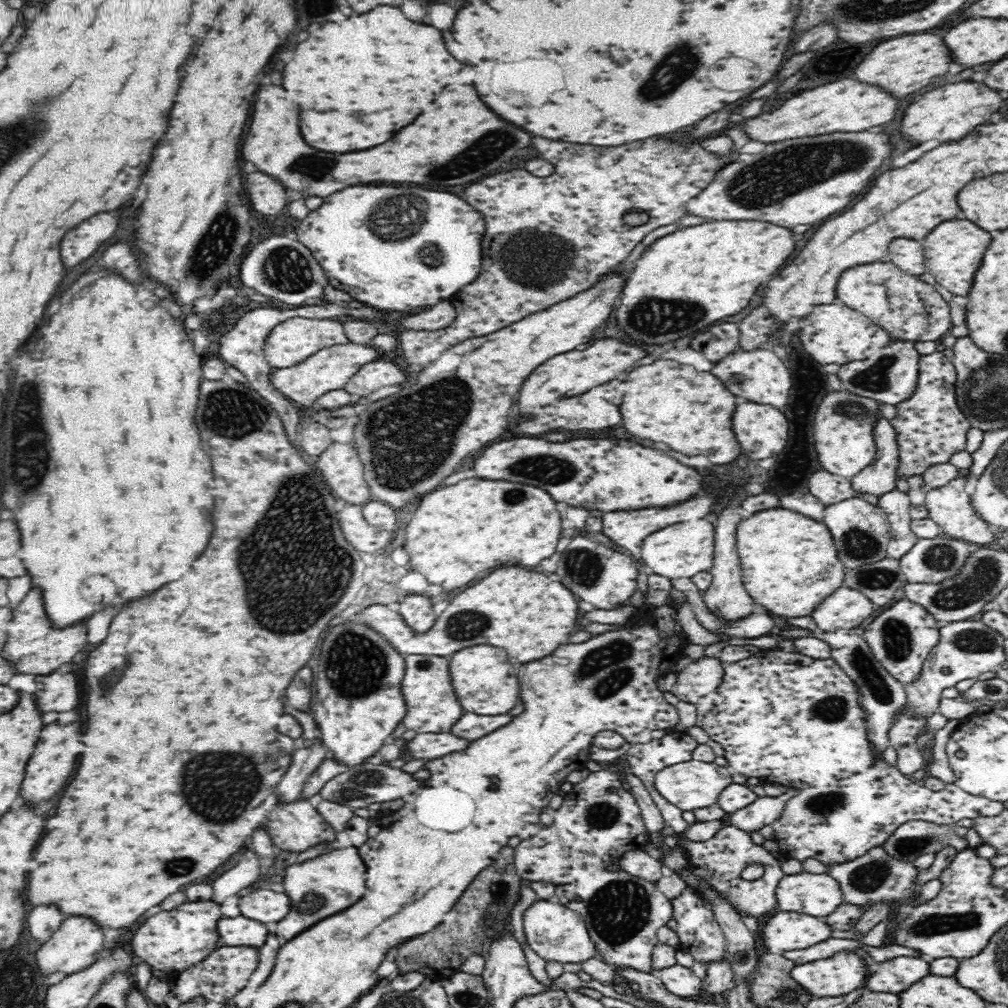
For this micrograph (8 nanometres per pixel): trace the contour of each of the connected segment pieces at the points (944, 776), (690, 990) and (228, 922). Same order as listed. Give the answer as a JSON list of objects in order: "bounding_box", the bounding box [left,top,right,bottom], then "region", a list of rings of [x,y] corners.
[{"bounding_box":[927,719,960,784],"region":[[[960,719],[949,720],[945,727],[938,729],[935,732],[935,740],[931,746],[932,762],[927,768],[929,775],[944,781],[945,784],[952,784],[956,780],[949,766],[945,748],[950,735],[954,734],[960,722]]]},{"bounding_box":[651,963,703,999],"region":[[[678,963],[668,968],[654,969],[651,973],[660,979],[672,994],[686,999],[688,996],[696,996],[703,985],[703,981],[694,975],[692,968]]]},{"bounding_box":[216,916,268,948],"region":[[[244,916],[222,918],[216,930],[224,946],[255,946],[260,948],[268,936],[268,925],[258,924]]]}]

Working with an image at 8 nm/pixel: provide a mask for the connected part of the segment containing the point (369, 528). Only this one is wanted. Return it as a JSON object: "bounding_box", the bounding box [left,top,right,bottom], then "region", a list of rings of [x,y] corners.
{"bounding_box":[338,503,390,552],"region":[[[346,503],[344,510],[338,512],[342,532],[346,540],[359,551],[374,552],[378,548],[384,548],[390,544],[390,532],[376,530],[376,526],[368,524],[362,512],[362,504]]]}

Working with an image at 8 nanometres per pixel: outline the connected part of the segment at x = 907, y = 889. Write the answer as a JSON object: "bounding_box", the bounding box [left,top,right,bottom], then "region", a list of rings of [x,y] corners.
{"bounding_box":[826,846,928,912],"region":[[[884,846],[871,849],[867,854],[854,858],[854,860],[844,860],[844,862],[830,862],[826,864],[830,877],[838,881],[838,886],[842,889],[842,902],[851,905],[858,905],[863,912],[868,912],[876,903],[888,903],[891,911],[897,910],[902,904],[914,902],[914,906],[924,904],[928,900],[921,897],[921,885],[917,884],[918,872],[920,868],[913,862],[898,860],[884,851]]]}

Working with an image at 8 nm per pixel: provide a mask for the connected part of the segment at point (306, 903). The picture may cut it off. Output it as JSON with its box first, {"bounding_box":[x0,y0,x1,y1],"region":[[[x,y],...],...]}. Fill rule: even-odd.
{"bounding_box":[274,846,366,940],"region":[[[348,846],[323,852],[316,858],[290,864],[282,871],[284,893],[290,897],[289,914],[280,922],[274,924],[276,936],[290,940],[324,920],[324,918],[343,912],[346,908],[358,902],[366,892],[366,864],[363,863],[358,848]]]}

